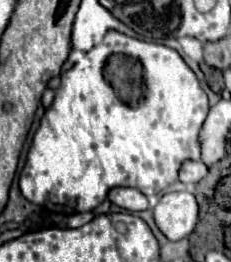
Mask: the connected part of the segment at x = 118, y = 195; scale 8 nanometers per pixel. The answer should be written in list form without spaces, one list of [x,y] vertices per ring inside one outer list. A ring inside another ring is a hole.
[[[113,188],[109,192],[109,200],[129,212],[143,212],[149,208],[149,200],[139,190],[133,188]]]

